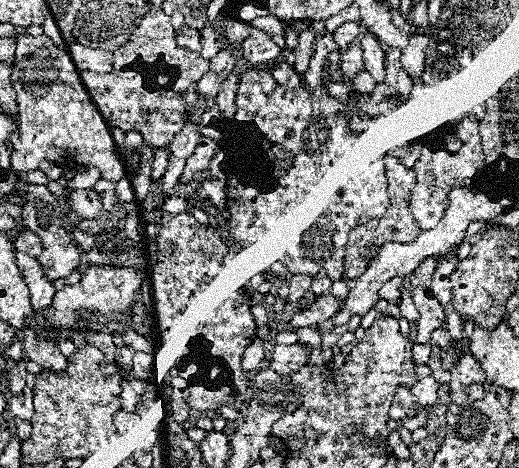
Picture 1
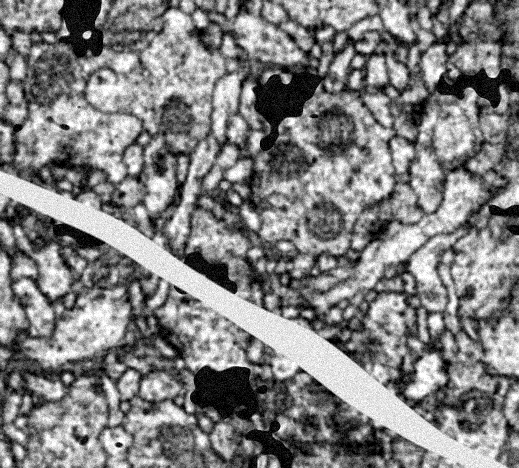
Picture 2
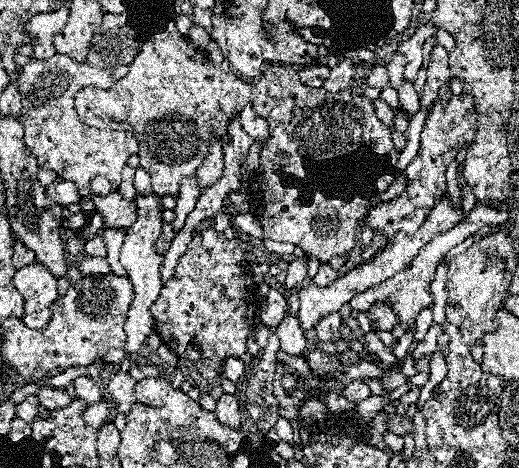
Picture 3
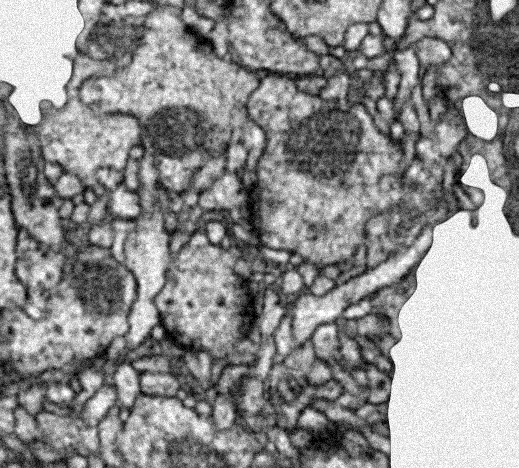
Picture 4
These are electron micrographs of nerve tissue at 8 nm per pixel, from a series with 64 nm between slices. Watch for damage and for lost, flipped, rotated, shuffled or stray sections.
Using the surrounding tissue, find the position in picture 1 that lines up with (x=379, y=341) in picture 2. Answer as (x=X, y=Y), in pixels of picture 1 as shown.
(x=373, y=365)

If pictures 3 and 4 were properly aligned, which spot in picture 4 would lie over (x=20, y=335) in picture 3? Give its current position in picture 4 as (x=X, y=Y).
(x=24, y=326)

